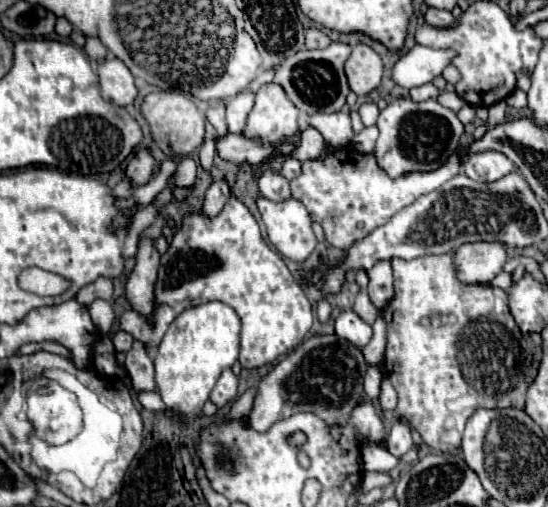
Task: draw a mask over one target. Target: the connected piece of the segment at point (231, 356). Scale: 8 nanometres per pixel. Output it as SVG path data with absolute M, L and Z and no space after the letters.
M207 302L189 308L171 322L155 356L157 392L167 408L191 418L201 414L221 372L231 368L237 360L239 328L239 316L223 302Z

